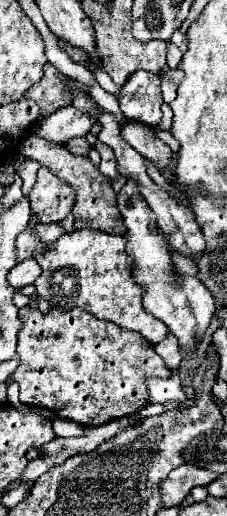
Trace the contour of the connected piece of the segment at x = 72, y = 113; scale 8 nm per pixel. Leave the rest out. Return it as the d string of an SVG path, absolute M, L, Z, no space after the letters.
M66 106L66 108L60 108L58 112L54 112L52 116L40 120L38 124L34 124L32 130L40 138L62 144L70 138L86 136L94 122L96 120L92 116L86 116L86 112L78 112L78 108L74 108L74 106Z

